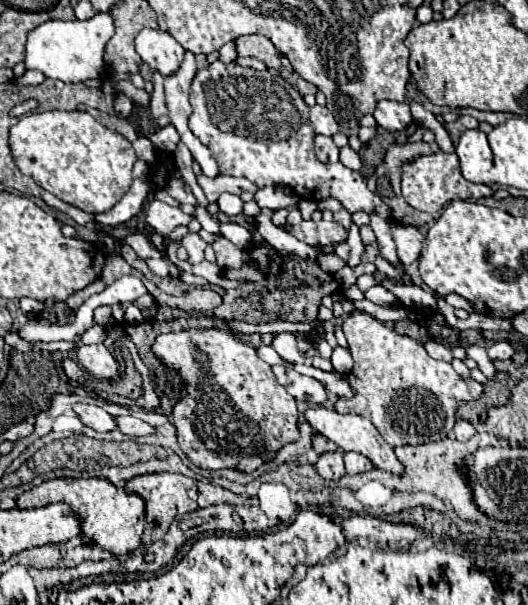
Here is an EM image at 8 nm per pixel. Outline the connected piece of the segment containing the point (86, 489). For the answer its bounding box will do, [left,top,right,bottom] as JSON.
[16,478,146,554]

